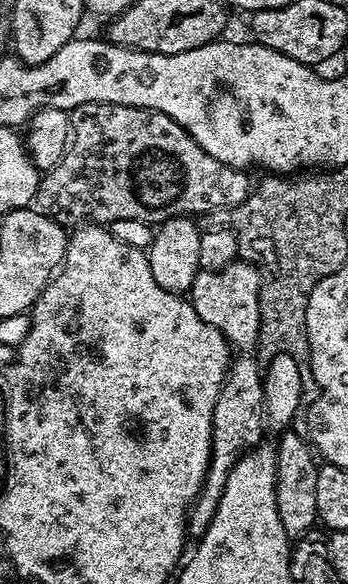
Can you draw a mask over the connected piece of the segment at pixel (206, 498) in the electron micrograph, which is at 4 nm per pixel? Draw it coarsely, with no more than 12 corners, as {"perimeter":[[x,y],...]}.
{"perimeter":[[249,354],[229,363],[213,413],[209,471],[187,511],[205,533],[227,476],[262,441],[263,374]]}

